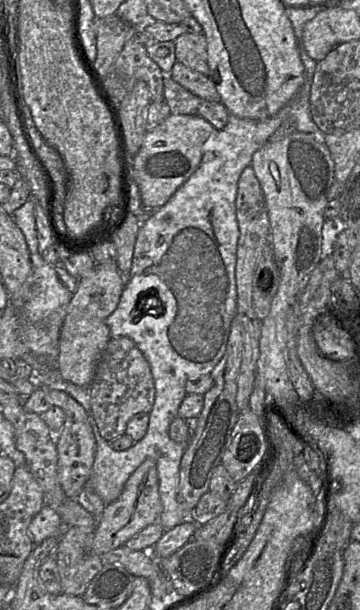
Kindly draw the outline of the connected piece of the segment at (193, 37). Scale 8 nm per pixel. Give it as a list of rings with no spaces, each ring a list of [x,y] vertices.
[[[184,33],[175,40],[176,59],[188,68],[209,75],[207,41],[203,33]]]

